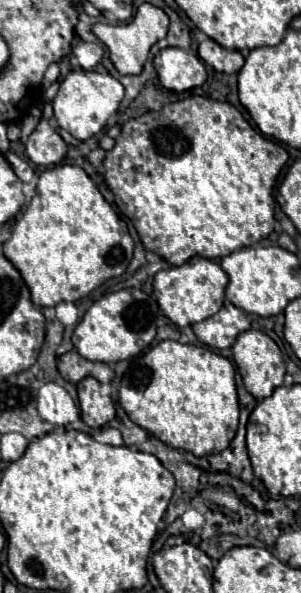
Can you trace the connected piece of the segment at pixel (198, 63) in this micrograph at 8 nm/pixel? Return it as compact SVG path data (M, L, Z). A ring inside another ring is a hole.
M165 47L155 55L155 69L165 89L187 91L199 87L207 79L203 61L179 47Z

